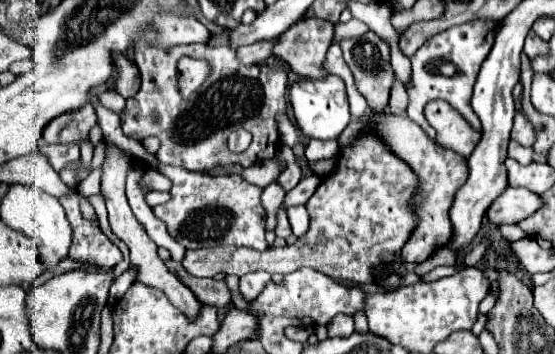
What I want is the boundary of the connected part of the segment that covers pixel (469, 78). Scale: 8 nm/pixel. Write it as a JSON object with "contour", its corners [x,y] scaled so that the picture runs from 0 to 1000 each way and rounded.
{"contour":[[[849,59],[834,71],[816,71],[777,110],[769,110],[741,161],[741,229],[733,240],[733,268],[737,268],[737,302],[733,325],[741,342],[748,342],[762,370],[769,376],[773,393],[784,387],[780,359],[769,347],[762,308],[769,285],[777,280],[802,280],[813,291],[856,364],[867,359],[863,331],[849,308],[849,257],[859,223],[859,206],[867,195],[867,178],[876,167],[885,144],[892,113],[892,65],[888,59]]]}

